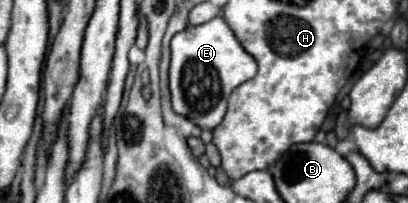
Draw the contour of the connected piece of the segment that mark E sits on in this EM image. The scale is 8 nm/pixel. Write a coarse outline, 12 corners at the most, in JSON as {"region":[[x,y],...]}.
{"region":[[221,17],[171,39],[173,109],[203,129],[257,61]]}

